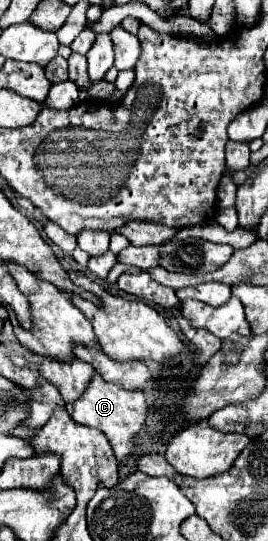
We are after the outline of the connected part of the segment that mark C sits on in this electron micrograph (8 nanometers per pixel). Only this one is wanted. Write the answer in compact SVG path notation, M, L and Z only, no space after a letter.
M94 372L92 380L88 382L88 388L84 390L84 396L80 396L80 400L76 400L74 412L72 412L72 420L90 428L98 428L106 434L110 446L114 448L114 456L118 460L126 460L134 448L134 436L142 430L146 414L148 414L148 406L146 406L146 398L140 390L126 390L120 388L118 384L108 384L98 372Z

